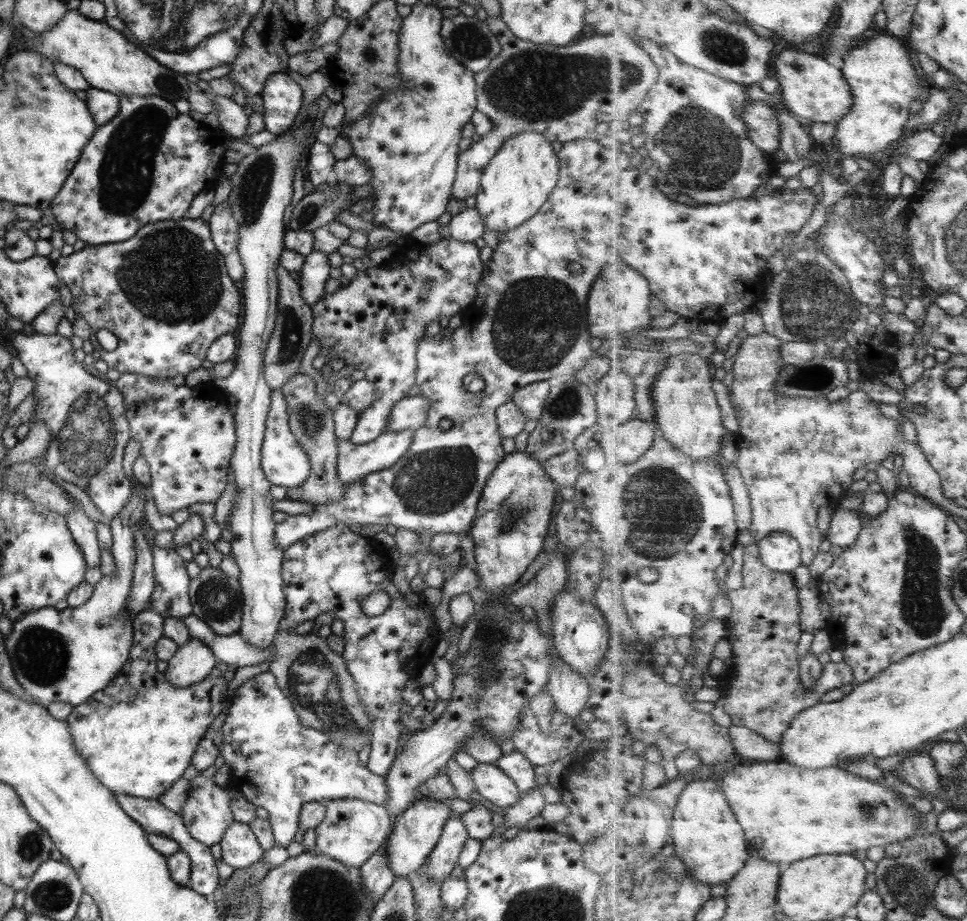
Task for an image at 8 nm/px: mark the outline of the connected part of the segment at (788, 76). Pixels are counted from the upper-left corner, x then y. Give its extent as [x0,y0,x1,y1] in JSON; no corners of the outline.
[772,50,855,123]

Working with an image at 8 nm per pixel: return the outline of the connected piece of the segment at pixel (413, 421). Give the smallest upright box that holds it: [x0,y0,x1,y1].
[385,394,428,431]

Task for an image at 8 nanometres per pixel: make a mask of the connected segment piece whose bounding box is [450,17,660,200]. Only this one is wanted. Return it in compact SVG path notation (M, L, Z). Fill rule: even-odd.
M487 17L483 24L493 33L501 50L484 70L474 74L475 110L479 110L487 120L490 120L493 127L479 142L471 143L467 150L457 155L455 176L450 188L451 198L465 200L467 196L475 196L481 173L489 160L506 139L519 133L537 133L549 145L555 141L563 144L578 139L604 144L631 143L637 130L637 110L648 98L649 91L660 80L659 67L650 54L633 38L625 36L624 33L621 35L588 33L577 44L569 44L567 48L551 48L550 45L533 46L532 43L518 40L503 26L499 17Z

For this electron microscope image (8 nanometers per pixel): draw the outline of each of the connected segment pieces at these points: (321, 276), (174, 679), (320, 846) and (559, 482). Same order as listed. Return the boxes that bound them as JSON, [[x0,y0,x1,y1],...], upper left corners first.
[[296,250,329,308],[165,637,217,688],[314,799,392,868],[541,448,584,490]]

